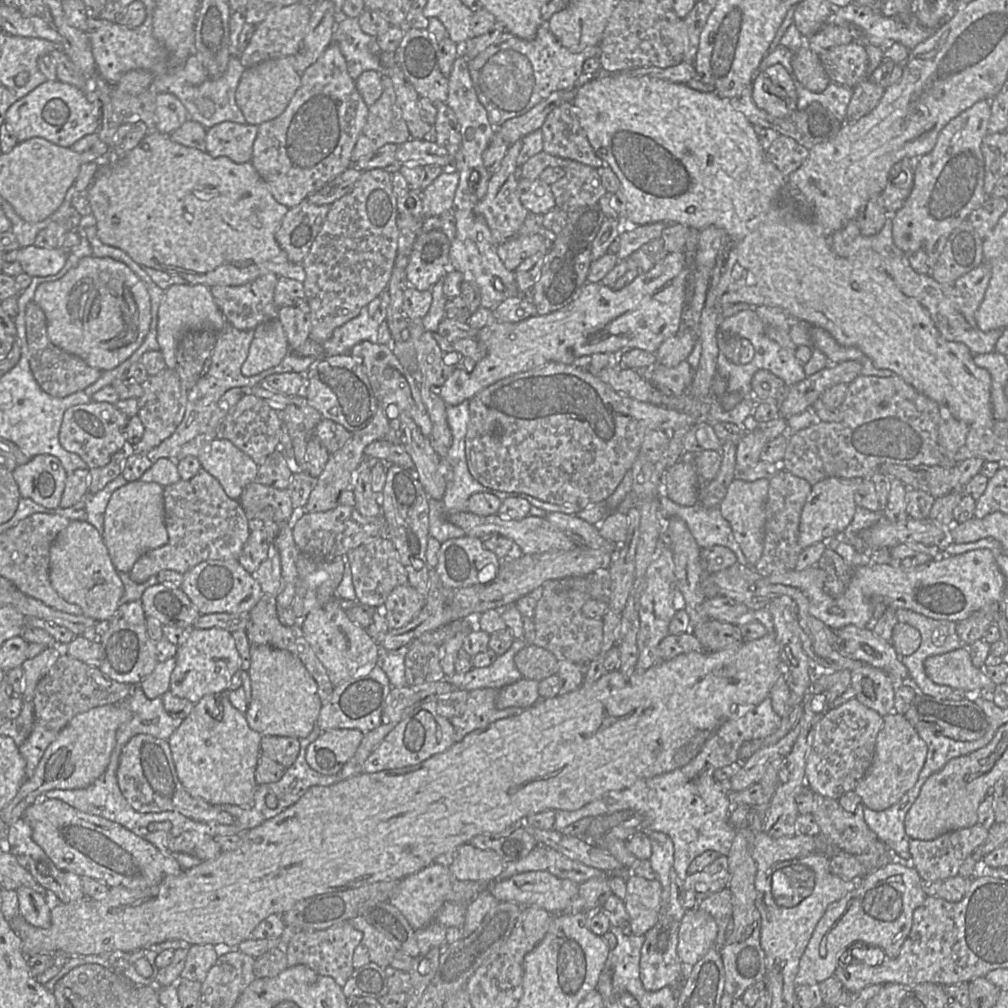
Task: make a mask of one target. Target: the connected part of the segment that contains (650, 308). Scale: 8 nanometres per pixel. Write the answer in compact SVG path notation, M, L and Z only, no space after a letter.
M673 252L649 271L639 274L632 283L620 290L600 282L587 282L573 302L546 315L534 315L516 323L500 322L495 319L492 310L479 306L470 315L468 324L479 330L477 340L486 345L486 356L476 363L471 372L455 369L443 386L433 386L432 391L441 396L446 406L456 406L465 400L470 400L480 391L503 378L541 368L549 362L573 364L575 359L585 355L620 354L632 348L655 353L662 342L674 336L680 329L690 273L691 269L686 263L684 252Z

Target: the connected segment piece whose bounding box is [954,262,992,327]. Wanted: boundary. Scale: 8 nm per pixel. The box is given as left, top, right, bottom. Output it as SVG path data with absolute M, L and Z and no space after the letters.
M982 262L979 266L962 275L954 282L954 287L963 296L961 313L972 327L977 326L975 313L983 300L991 273L990 265Z

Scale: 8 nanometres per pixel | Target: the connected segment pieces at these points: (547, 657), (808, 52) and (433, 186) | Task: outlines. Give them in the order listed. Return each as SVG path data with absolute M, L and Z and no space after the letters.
M527 644L514 657L514 663L522 676L540 681L558 673L559 660L539 646Z
M809 47L795 52L791 64L797 80L812 92L823 92L831 82L819 55Z
M454 165L443 172L425 189L420 190L424 216L440 216L452 210L459 173Z

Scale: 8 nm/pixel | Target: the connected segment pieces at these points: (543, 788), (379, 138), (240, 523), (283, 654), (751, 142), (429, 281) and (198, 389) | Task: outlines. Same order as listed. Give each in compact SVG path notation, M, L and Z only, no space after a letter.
M767 608L763 611L757 611L760 614L760 617L764 619L764 626L767 629L766 635L762 638L757 640L751 641L744 641L739 647L731 647L727 649L723 649L720 651L706 651L703 653L700 652L689 652L685 654L680 654L668 661L659 661L654 666L650 667L649 669L645 670L643 673L639 673L635 670L630 676L624 676L620 671L614 670L611 672L606 672L603 676L601 676L596 682L592 683L591 685L586 685L583 683L578 689L570 692L562 692L556 697L548 698L548 699L539 699L535 704L532 706L523 709L523 711L515 716L507 717L504 719L497 720L488 726L480 729L476 729L469 734L467 734L461 741L455 742L451 747L449 747L444 752L438 753L430 757L429 759L423 761L418 765L413 765L409 767L404 767L400 769L390 769L390 770L382 770L379 772L374 773L366 773L363 772L362 774L353 776L347 780L337 782L330 786L313 786L307 790L307 792L292 806L278 814L277 816L266 820L261 825L252 828L246 832L244 832L241 837L242 841L239 847L232 851L222 852L218 857L213 860L208 860L201 862L199 865L191 867L189 869L183 869L183 871L178 875L169 875L166 876L159 884L151 887L147 887L144 889L129 889L123 886L116 886L111 887L108 890L107 895L100 899L95 900L88 897L84 897L79 901L64 904L58 901L54 901L51 904L51 925L47 929L38 928L29 924L20 914L15 916L11 921L9 921L9 925L11 929L20 937L22 941L22 951L26 957L30 957L37 954L63 954L67 956L87 956L87 955L100 955L111 953L115 951L123 951L123 952L134 952L139 949L151 948L154 945L157 945L161 942L167 940L180 940L185 945L203 945L203 944L212 944L217 952L218 955L222 955L223 953L237 948L241 943L253 939L251 938L252 932L255 927L263 921L265 918L272 914L281 915L285 912L288 912L292 907L307 898L329 893L332 891L343 891L348 889L355 889L364 885L372 884L375 882L380 881L400 881L404 877L414 874L416 872L421 871L422 869L430 866L434 863L434 860L437 856L446 853L450 850L458 850L457 848L463 844L469 843L474 837L483 834L496 834L503 832L514 825L519 823L524 823L524 820L534 814L541 813L547 810L566 810L566 811L575 811L583 806L587 805L588 803L595 801L602 797L604 794L610 791L620 791L625 788L632 786L638 780L651 778L657 775L661 775L664 773L671 772L675 769L681 768L688 764L702 749L704 743L717 731L722 723L728 720L736 720L738 717L742 716L748 710L752 709L759 703L761 703L764 699L769 697L770 691L776 681L784 675L785 668L780 658L780 648L778 643L776 642L775 632L772 627L772 624L769 620L766 619L766 613L768 612Z
M386 73L380 74L383 91L376 102L368 107L366 123L362 128L351 154L351 164L357 162L361 157L376 151L386 144L399 145L411 138L408 127L402 117L402 111L397 104L392 81Z
M201 468L190 480L179 480L177 483L163 488L165 526L168 542L162 547L142 555L129 572L135 583L144 583L151 576L156 576L162 570L174 570L185 574L197 564L206 560L237 560L242 552L249 534L249 521L238 500L230 499L221 484Z
M250 645L250 653L251 701L244 713L249 727L262 736L307 737L316 725L323 706L316 681L302 661L288 650Z
M609 72L603 77L588 77L576 87L573 105L581 127L594 149L596 155L604 161L617 175L621 182L621 189L627 199L627 218L637 226L656 222L674 221L688 228L702 230L708 226L724 229L729 236L729 248L725 263L722 267L720 282L717 287L717 297L724 309L735 303L747 303L750 306L775 306L786 310L791 317L804 320L814 327L826 330L836 341L845 347L860 349L878 369L888 369L901 377L916 391L926 397L948 407L951 414L958 420L964 421L972 428L991 428L995 422L991 406L991 375L978 367L974 362L974 355L961 342L945 340L936 328L929 311L917 299L904 295L886 272L879 253L873 250L859 250L852 257L838 256L831 245L831 237L826 236L809 218L801 214L794 201L786 200L788 179L778 168L767 160L756 127L742 114L736 111L728 98L721 98L715 92L701 92L686 84L674 83L650 76L628 76L621 72Z
M441 230L420 232L406 267L407 284L419 291L430 290L447 274L450 248L451 241Z
M226 323L225 327L218 333L216 345L209 360L208 372L201 376L197 384L188 391L188 400L185 414L174 433L161 442L157 447L150 450L146 457L154 464L161 458L178 460L181 448L204 431L222 395L232 388L254 388L260 385L266 378L265 371L254 376L244 376L241 367L245 362L251 342L253 330L241 331Z

